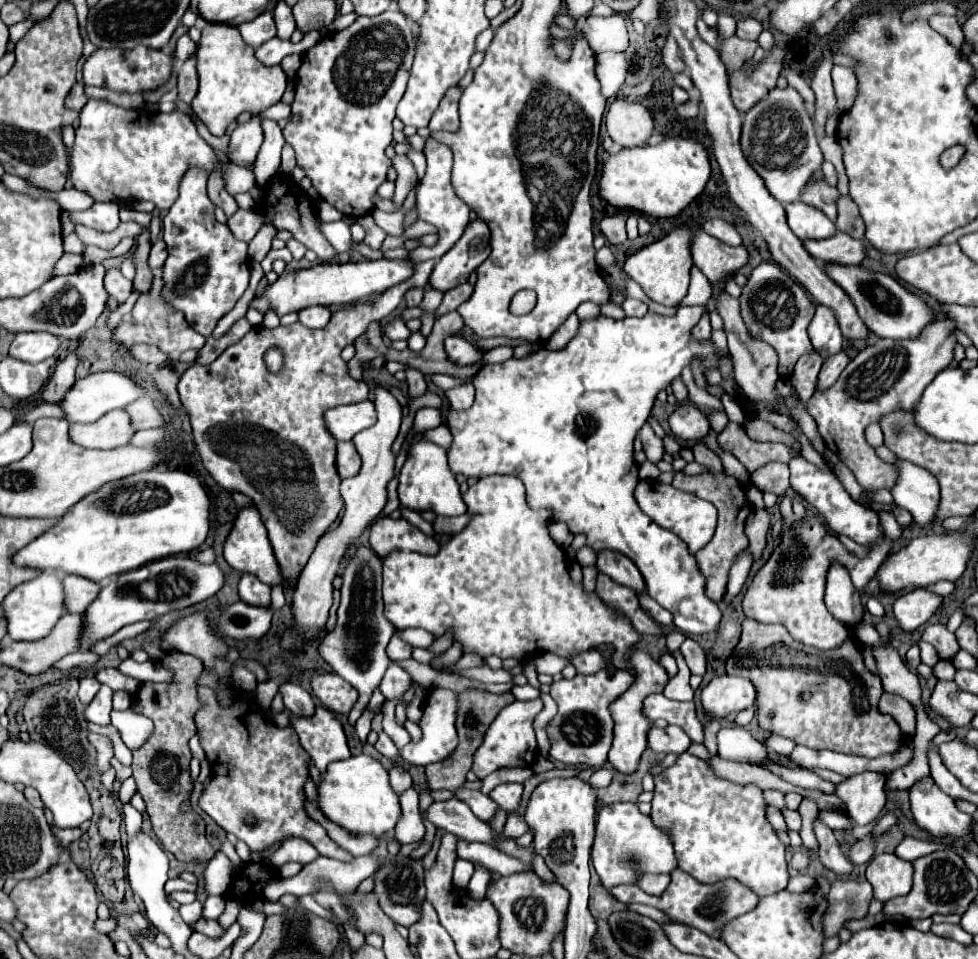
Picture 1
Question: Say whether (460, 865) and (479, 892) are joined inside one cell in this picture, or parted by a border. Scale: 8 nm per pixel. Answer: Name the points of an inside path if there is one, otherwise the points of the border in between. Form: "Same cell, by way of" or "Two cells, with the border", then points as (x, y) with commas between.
Two cells, with the border (466, 890), (468, 888), (470, 879), (473, 877), (475, 871), (474, 863)

